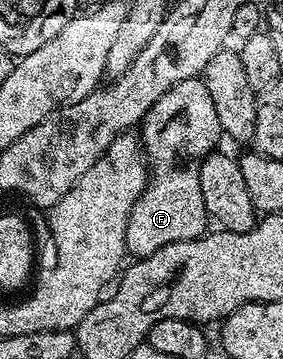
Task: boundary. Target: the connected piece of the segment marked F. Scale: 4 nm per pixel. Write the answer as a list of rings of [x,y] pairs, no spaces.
[[[195,78],[176,82],[168,94],[161,96],[148,110],[140,125],[140,139],[147,161],[152,165],[146,189],[132,206],[126,231],[126,250],[131,257],[141,258],[156,254],[168,242],[196,240],[208,228],[204,194],[200,188],[197,167],[185,168],[185,160],[201,161],[219,147],[218,136],[223,135],[208,94],[205,79]]]

